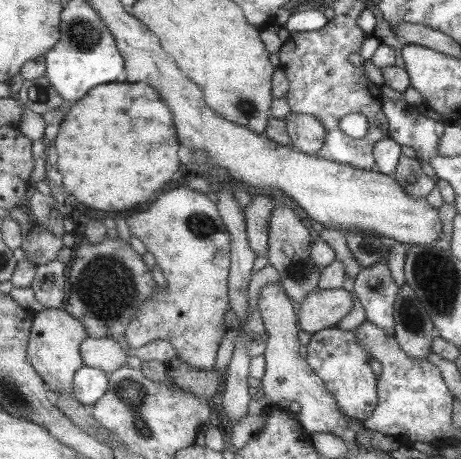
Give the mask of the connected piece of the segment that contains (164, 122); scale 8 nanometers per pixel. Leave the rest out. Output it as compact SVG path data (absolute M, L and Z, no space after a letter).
M115 82L96 86L86 98L77 101L64 118L60 123L59 140L54 144L61 154L59 170L65 178L65 186L89 208L125 212L131 210L131 206L153 202L157 192L171 180L173 172L177 172L179 146L175 142L171 112L147 83Z

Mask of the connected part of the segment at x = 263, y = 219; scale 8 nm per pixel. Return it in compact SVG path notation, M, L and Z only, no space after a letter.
M255 191L255 196L251 196L251 203L243 208L246 241L254 256L266 256L267 217L271 207L274 207L274 204L269 195Z

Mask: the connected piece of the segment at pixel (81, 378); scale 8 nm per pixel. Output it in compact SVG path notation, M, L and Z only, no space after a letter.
M85 365L76 374L73 393L88 408L94 405L105 396L109 390L110 377L103 369L91 368Z

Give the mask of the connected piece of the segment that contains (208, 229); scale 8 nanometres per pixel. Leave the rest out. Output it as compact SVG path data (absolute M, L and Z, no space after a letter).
M185 185L161 194L149 208L127 218L130 231L145 250L153 256L161 269L167 289L156 287L150 300L136 310L126 338L133 349L151 342L167 341L174 348L176 358L198 370L213 370L217 344L223 336L223 314L229 310L229 268L231 238L215 204Z

